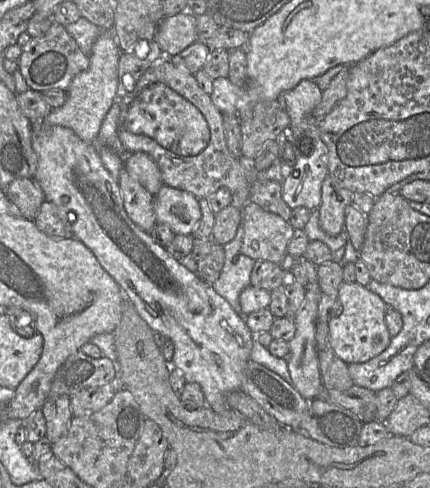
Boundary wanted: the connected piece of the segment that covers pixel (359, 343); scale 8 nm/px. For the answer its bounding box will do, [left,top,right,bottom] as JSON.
[328,282,391,364]

